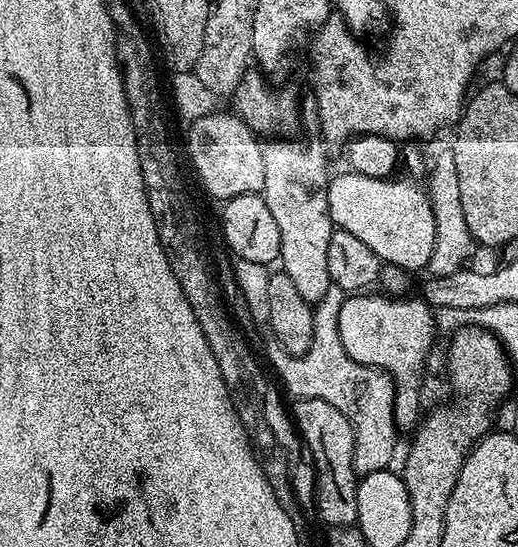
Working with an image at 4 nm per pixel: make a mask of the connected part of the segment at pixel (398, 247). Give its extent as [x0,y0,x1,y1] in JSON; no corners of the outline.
[329,170,435,274]

